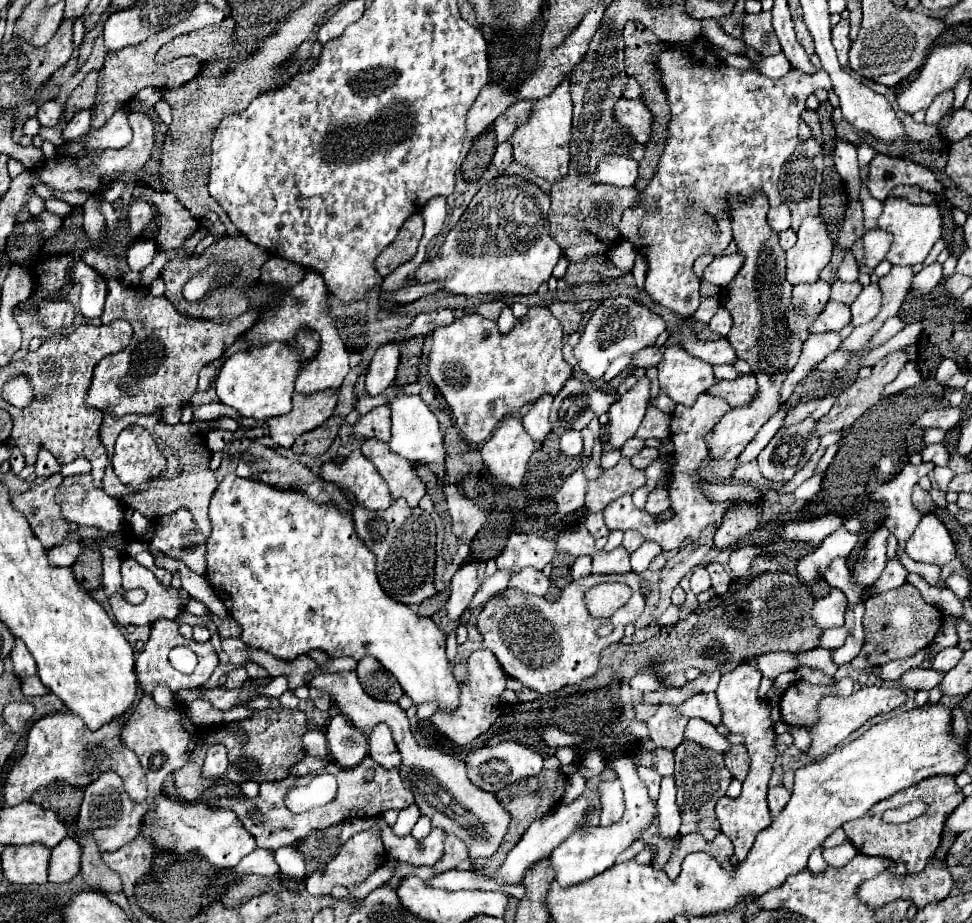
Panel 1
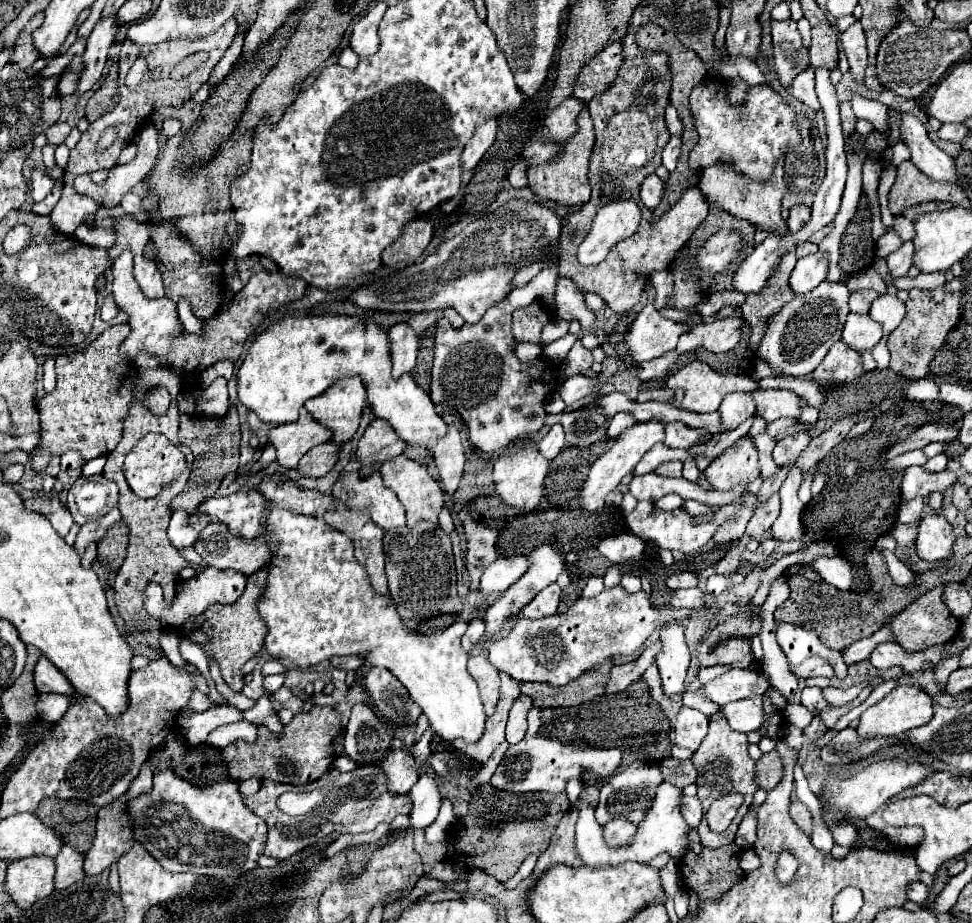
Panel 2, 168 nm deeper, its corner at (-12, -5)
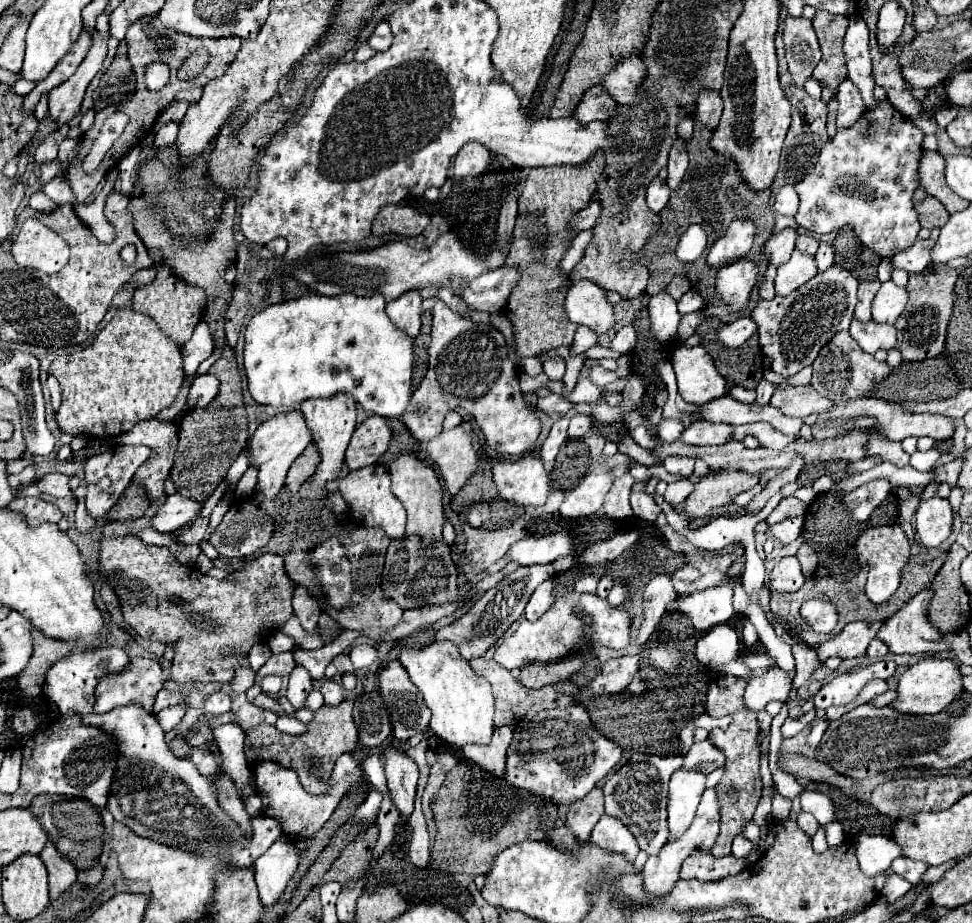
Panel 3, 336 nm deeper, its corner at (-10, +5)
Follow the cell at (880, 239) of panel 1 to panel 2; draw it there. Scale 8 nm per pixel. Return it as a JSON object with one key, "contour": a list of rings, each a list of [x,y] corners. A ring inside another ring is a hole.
{"contour":[[[906,241],[898,251],[894,251],[888,257],[888,267],[892,277],[906,277],[908,269],[912,267],[912,257],[914,257],[914,245]]]}

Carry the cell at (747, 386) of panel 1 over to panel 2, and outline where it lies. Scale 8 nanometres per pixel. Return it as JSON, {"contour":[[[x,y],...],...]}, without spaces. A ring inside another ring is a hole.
{"contour":[[[754,391],[756,411],[766,419],[774,421],[780,417],[800,419],[800,397],[794,391]]]}

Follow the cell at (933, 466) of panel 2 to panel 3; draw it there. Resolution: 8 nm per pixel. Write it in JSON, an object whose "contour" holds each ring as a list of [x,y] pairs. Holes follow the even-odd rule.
{"contour":[[[930,449],[930,451],[916,451],[912,453],[910,457],[910,465],[916,469],[916,471],[932,471],[936,461],[940,457],[940,451],[936,449]]]}

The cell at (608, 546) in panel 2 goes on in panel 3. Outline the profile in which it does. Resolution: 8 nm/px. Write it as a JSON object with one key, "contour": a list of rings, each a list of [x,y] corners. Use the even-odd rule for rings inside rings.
{"contour":[[[626,531],[626,533],[614,535],[612,539],[598,541],[598,543],[594,543],[592,547],[588,547],[580,561],[582,561],[582,563],[588,563],[588,565],[612,561],[612,559],[616,559],[620,553],[624,553],[628,547],[632,547],[636,541],[638,541],[638,531]]]}

